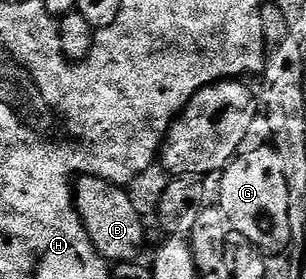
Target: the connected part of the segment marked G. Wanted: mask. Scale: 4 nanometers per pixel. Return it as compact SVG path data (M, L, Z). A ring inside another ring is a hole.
M270 145L249 150L240 153L222 171L223 183L219 186L217 206L226 215L230 229L234 233L236 230L244 243L250 243L267 254L283 254L290 244L289 189L285 182L284 165L278 152Z

